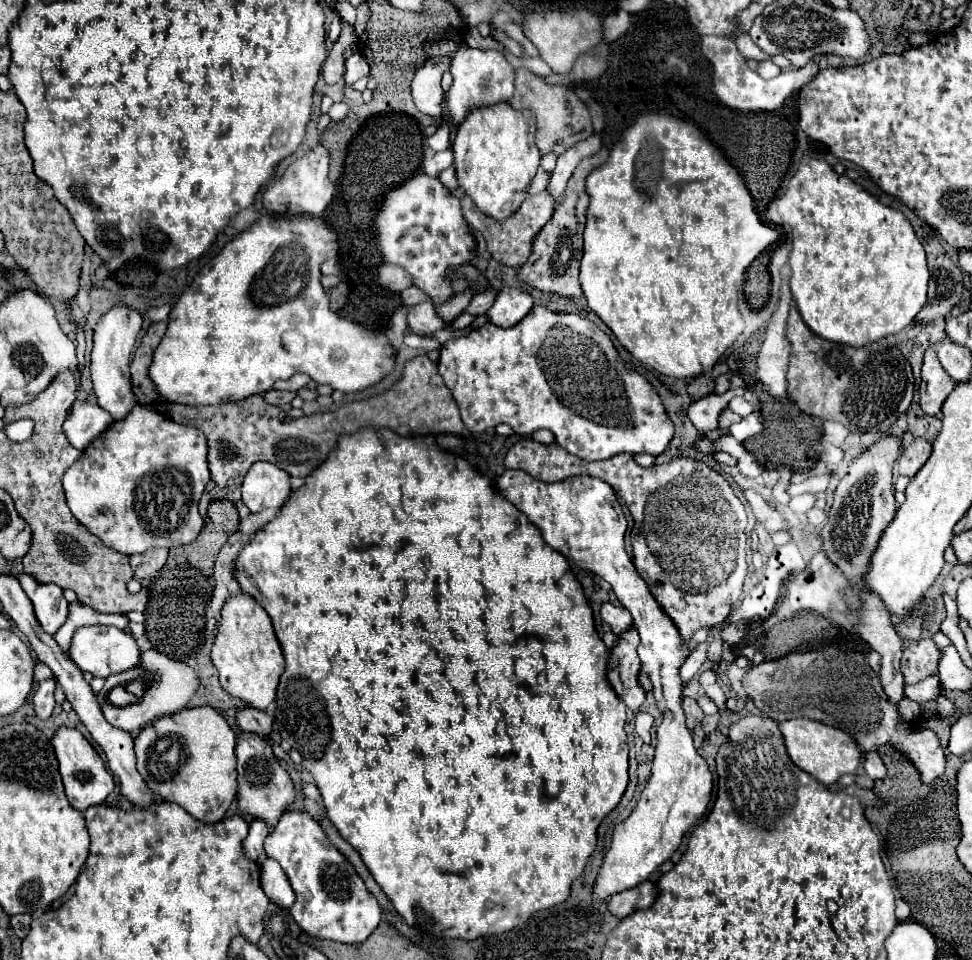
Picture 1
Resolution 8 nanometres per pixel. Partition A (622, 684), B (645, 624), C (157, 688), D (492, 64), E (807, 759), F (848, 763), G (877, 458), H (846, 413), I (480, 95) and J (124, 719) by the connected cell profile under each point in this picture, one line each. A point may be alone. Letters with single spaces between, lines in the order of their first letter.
A
B
C J
D I
E F
G
H

